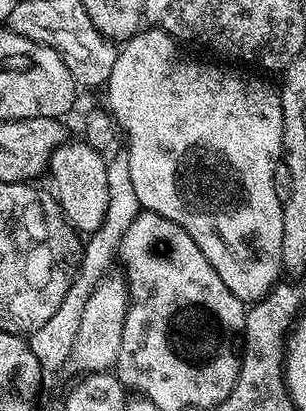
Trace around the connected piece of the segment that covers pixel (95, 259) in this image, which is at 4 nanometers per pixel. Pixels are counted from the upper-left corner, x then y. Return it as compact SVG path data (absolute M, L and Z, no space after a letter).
M123 153L116 155L112 156L114 159L113 161L111 159L107 175L107 215L104 216L104 221L98 229L86 238L78 258L79 265L77 269L74 268L70 276L67 293L63 297L59 309L55 311L47 323L37 328L27 339L36 361L47 373L61 368L63 363L66 364L69 361L70 351L73 349L75 335L78 334L87 300L94 294L95 287L99 285L102 278L108 276L112 270L110 267L113 261L116 262L123 233L137 217L137 214L142 212L139 199L135 195L135 187L132 186L128 156Z

